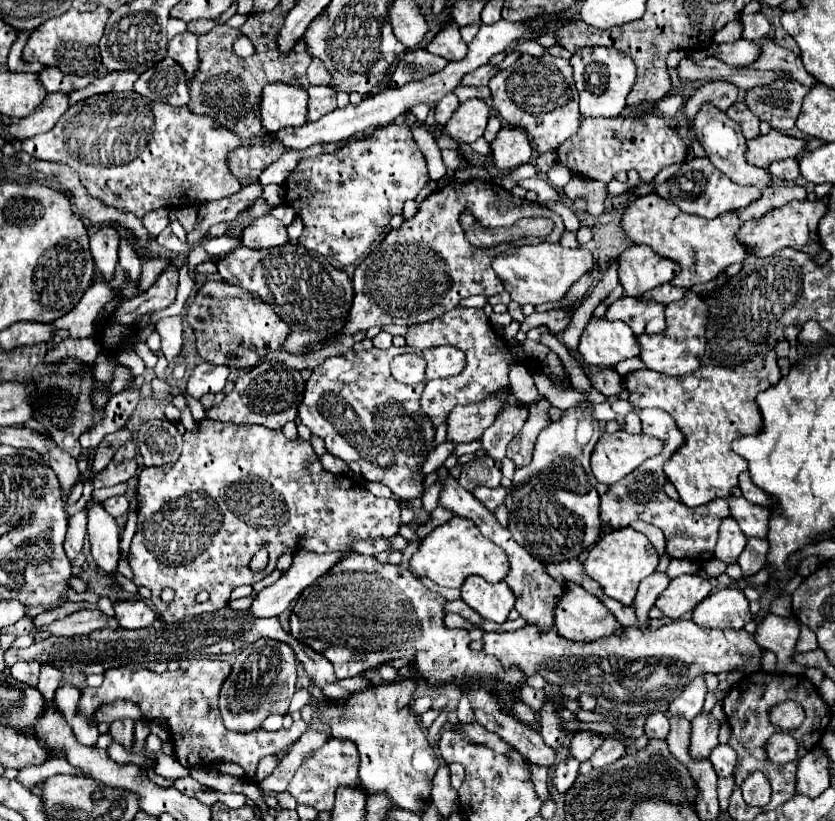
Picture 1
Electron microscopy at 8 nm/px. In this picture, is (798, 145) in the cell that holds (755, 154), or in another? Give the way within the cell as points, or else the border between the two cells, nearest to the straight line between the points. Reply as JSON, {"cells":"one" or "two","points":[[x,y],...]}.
{"cells":"one","points":[[793,143]]}

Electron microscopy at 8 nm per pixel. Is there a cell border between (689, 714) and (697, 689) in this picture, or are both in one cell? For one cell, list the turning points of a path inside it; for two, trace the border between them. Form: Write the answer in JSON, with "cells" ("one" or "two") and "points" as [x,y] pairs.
{"cells":"one","points":[[697,702]]}

